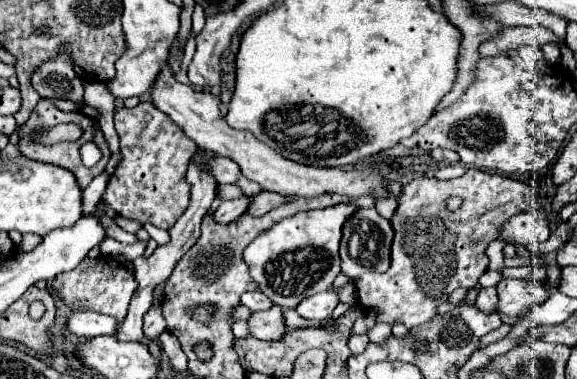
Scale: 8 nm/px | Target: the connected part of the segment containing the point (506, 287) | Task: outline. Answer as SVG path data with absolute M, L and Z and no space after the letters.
M502 278L496 286L500 298L502 316L522 316L532 304L544 304L548 300L548 288L534 280L506 280Z

